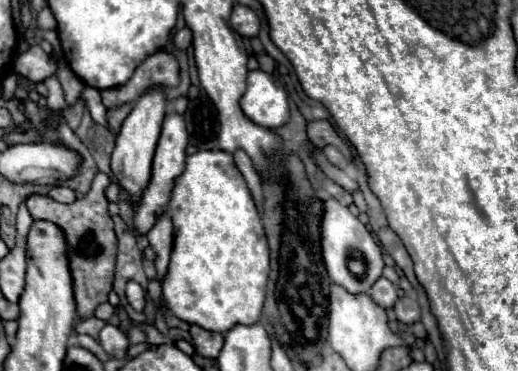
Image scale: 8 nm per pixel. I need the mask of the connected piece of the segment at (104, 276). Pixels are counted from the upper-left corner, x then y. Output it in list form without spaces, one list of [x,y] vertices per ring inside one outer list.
[[[98,173],[90,193],[76,199],[70,205],[58,203],[48,195],[30,195],[26,199],[26,207],[34,221],[50,221],[58,225],[64,233],[66,249],[70,249],[70,273],[72,273],[72,289],[74,289],[78,321],[92,317],[94,309],[100,303],[108,301],[108,293],[112,289],[118,239],[114,233],[114,221],[108,215],[108,199],[104,197],[104,189],[108,187],[108,183],[110,183],[108,175]]]

